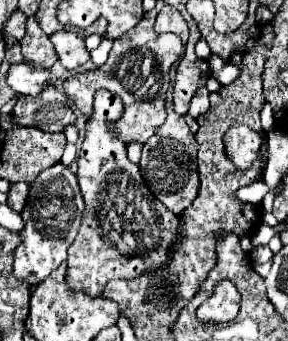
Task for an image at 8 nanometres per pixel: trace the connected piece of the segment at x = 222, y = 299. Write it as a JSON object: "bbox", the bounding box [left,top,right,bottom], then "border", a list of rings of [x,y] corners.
{"bbox":[196,280,240,322],"border":[[[224,280],[216,286],[212,298],[208,298],[196,312],[204,322],[230,322],[236,318],[240,308],[240,292],[232,286],[232,282]]]}

